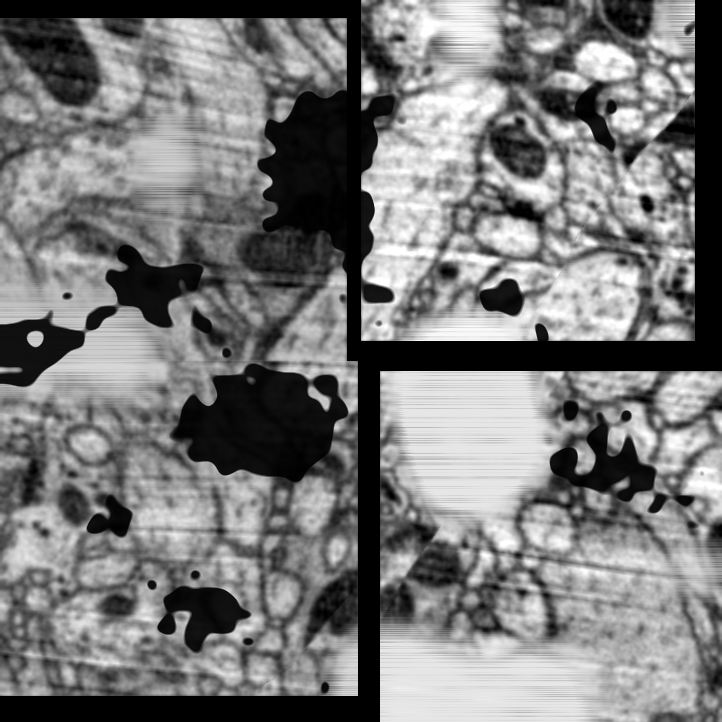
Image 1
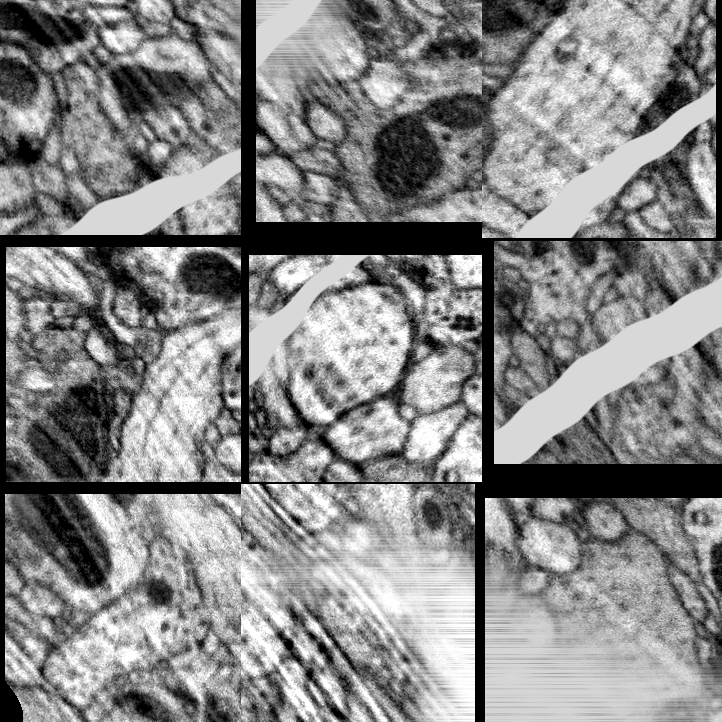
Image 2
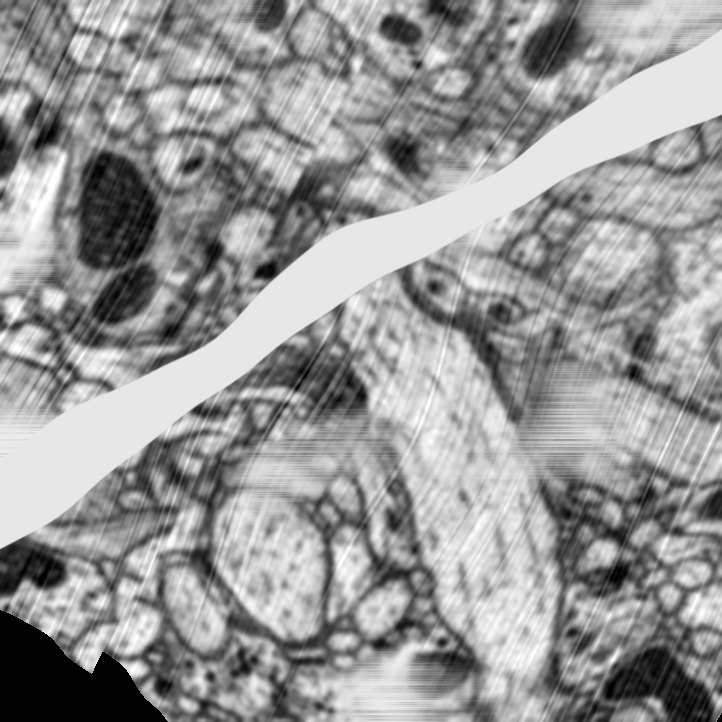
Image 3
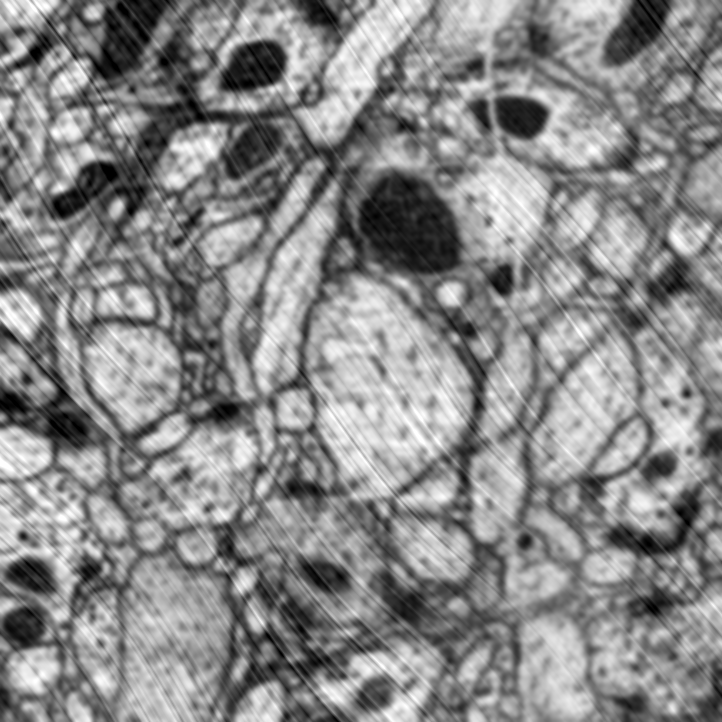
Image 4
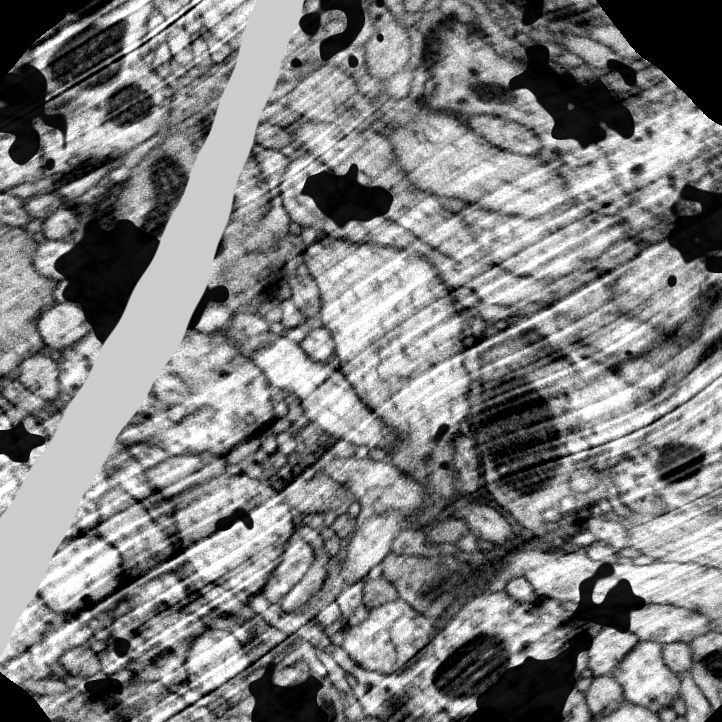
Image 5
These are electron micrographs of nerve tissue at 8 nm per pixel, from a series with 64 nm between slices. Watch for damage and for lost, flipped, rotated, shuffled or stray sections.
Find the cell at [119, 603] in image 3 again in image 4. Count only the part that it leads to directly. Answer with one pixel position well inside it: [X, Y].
[112, 526]

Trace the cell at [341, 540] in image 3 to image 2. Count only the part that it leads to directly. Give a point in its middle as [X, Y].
[297, 272]

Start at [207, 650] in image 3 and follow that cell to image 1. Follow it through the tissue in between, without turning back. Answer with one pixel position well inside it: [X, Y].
[689, 392]

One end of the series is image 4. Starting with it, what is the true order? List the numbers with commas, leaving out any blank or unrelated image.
4, 5, 2, 1, 3

